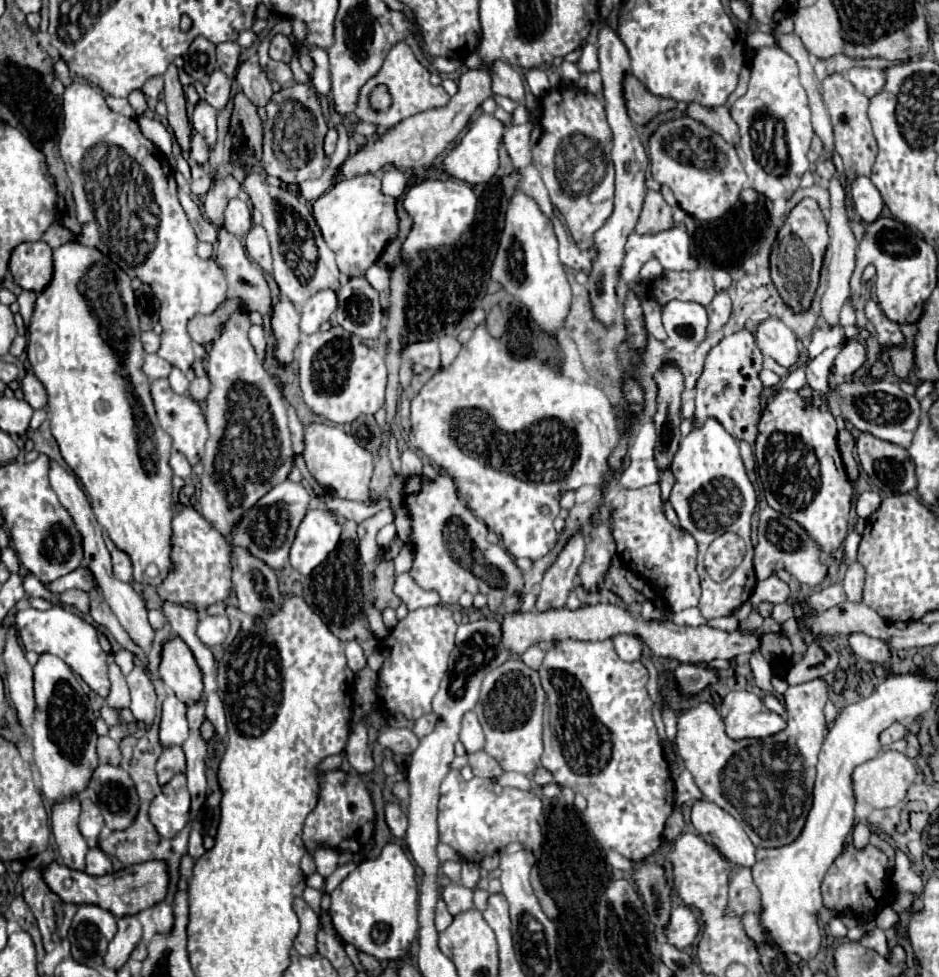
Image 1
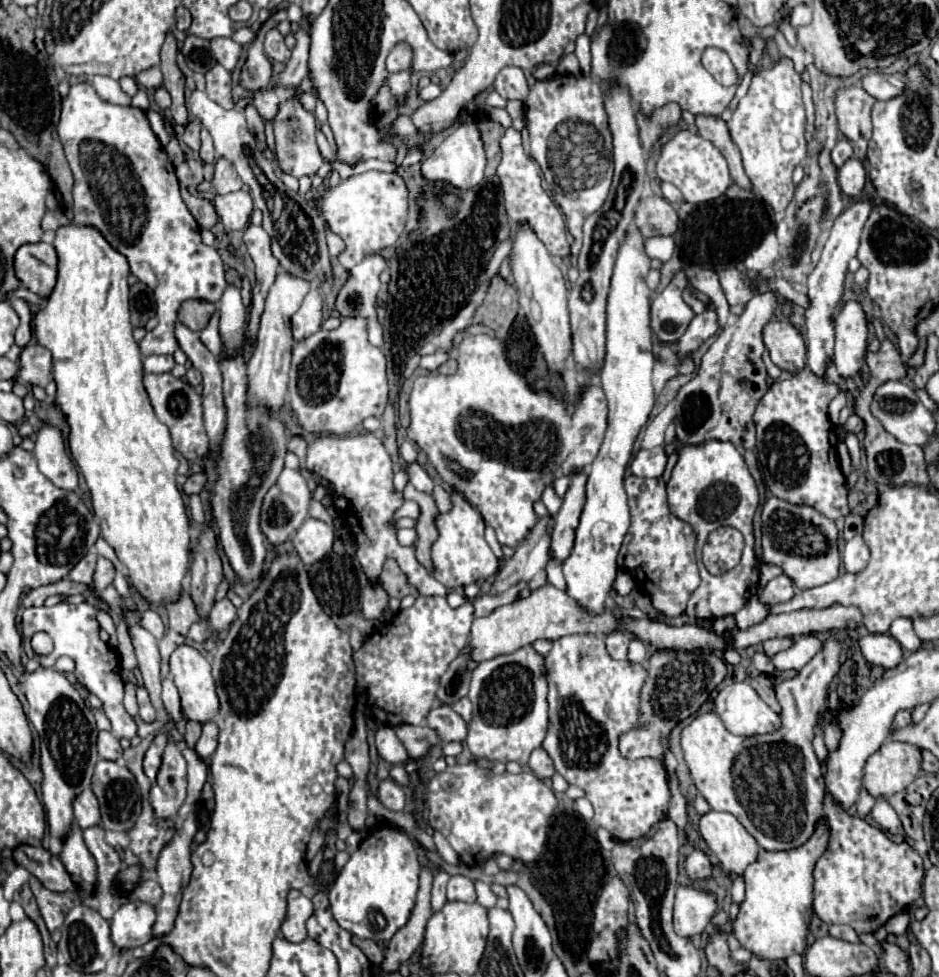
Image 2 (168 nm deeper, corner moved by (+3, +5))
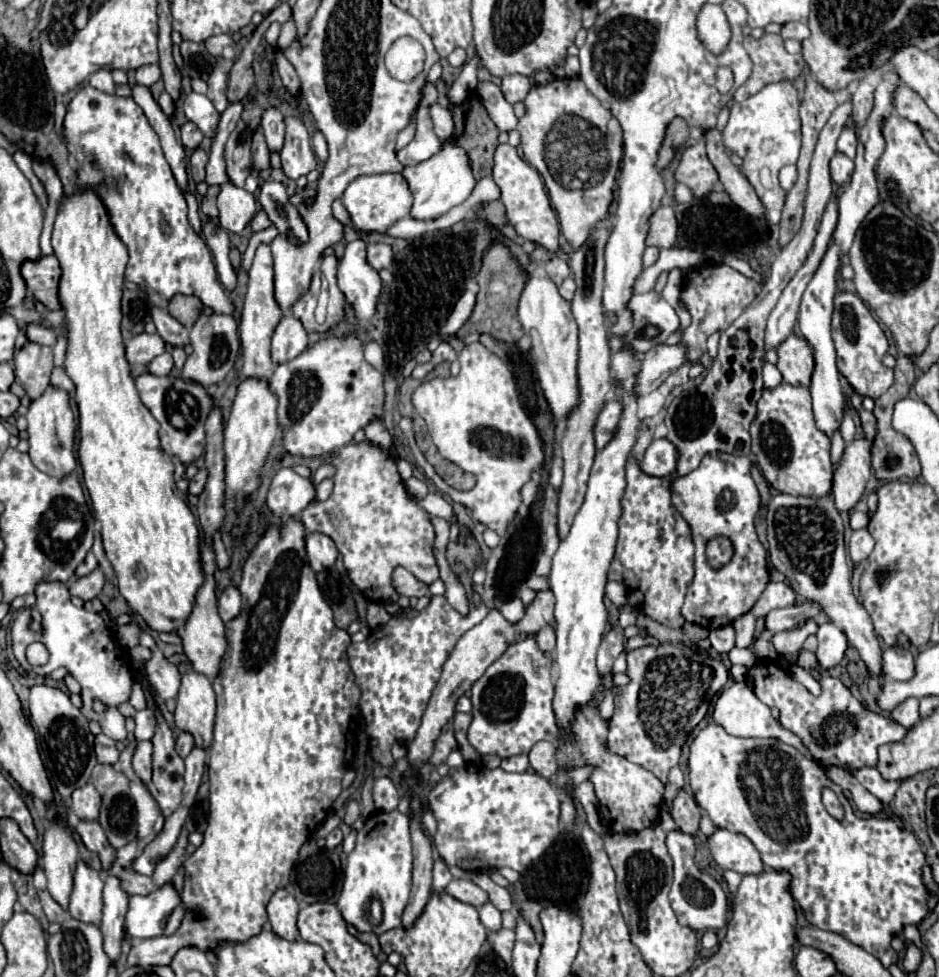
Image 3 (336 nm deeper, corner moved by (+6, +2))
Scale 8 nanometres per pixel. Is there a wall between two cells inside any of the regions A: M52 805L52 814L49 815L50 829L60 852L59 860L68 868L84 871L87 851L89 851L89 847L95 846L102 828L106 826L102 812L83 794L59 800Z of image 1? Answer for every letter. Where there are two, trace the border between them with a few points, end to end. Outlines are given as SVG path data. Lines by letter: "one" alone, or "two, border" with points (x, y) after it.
A: two, border (81, 795), (79, 797), (80, 812), (77, 826), (90, 846)

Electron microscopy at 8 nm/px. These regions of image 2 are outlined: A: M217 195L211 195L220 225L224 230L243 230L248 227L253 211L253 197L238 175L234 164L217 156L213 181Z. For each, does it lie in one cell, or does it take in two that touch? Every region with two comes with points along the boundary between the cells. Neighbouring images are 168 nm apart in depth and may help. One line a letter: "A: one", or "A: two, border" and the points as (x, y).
A: two, border (245, 188), (231, 191), (218, 194)

